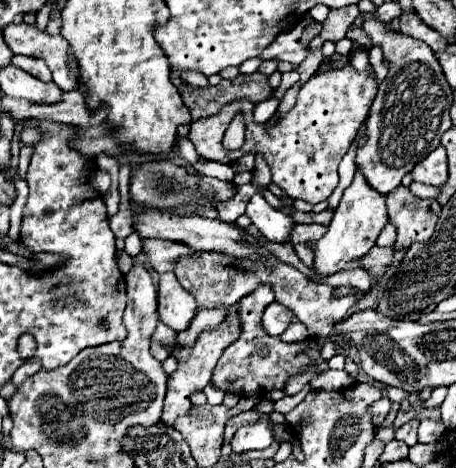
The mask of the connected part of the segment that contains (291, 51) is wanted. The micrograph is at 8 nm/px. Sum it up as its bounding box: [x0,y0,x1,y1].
[258,22,310,65]

